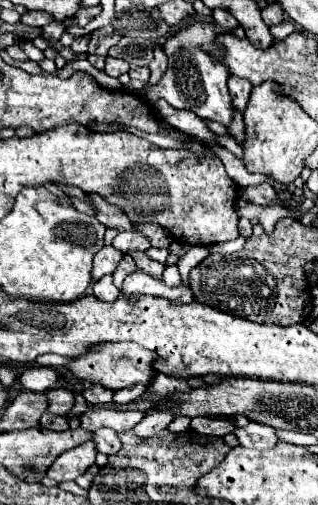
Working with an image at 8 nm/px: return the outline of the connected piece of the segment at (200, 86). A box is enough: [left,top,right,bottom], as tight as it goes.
[153,21,233,129]

